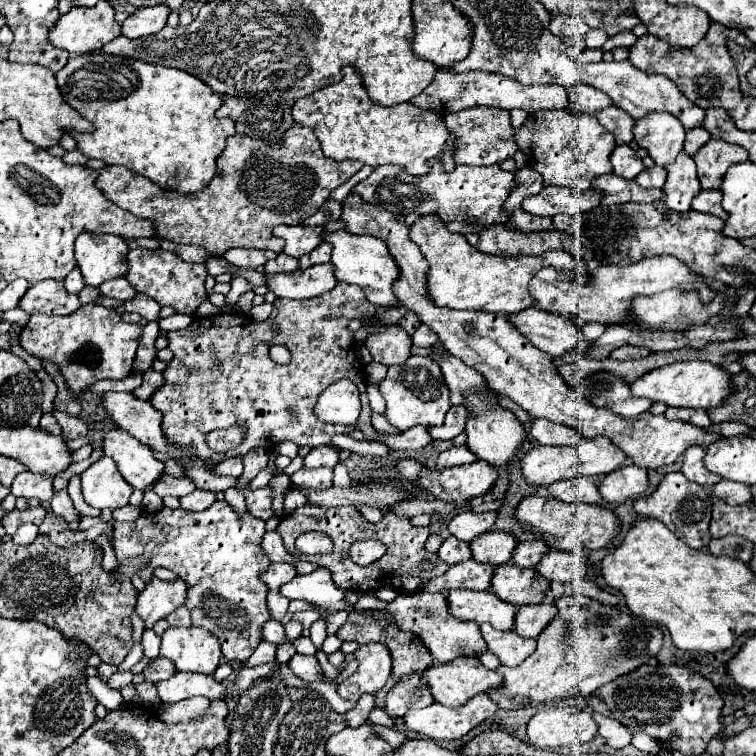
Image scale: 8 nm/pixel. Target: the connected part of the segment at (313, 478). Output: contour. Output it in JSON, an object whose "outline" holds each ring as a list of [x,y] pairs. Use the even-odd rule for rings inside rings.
{"outline":[[[318,468],[318,470],[298,470],[290,476],[294,486],[302,490],[326,490],[332,486],[332,468]]]}

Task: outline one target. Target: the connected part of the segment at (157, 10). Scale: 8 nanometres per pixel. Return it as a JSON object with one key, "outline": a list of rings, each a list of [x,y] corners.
{"outline":[[[154,6],[154,8],[140,8],[132,16],[128,16],[122,24],[122,34],[126,38],[140,38],[148,34],[156,34],[166,26],[170,10],[166,6]]]}

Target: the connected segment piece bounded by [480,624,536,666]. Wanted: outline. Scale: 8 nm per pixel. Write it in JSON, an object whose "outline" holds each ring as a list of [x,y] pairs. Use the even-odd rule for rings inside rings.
{"outline":[[[480,624],[480,632],[488,644],[488,650],[498,656],[498,660],[506,666],[518,666],[524,656],[530,656],[536,650],[534,640],[526,640],[516,632],[494,630],[490,624]]]}

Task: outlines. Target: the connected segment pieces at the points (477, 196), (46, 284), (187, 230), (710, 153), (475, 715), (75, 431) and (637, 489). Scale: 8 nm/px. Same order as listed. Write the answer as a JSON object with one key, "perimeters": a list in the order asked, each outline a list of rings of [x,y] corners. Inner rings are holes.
{"perimeters":[[[[492,164],[492,166],[456,166],[452,172],[428,172],[424,176],[412,176],[408,174],[402,166],[378,166],[368,178],[364,178],[362,182],[358,182],[354,186],[354,192],[360,194],[366,202],[382,206],[394,214],[438,214],[440,222],[452,232],[452,234],[478,234],[484,228],[490,228],[494,224],[504,224],[508,218],[502,212],[502,202],[506,200],[506,196],[510,194],[510,190],[516,186],[514,182],[514,174],[500,170],[500,166]]],[[[42,280],[28,288],[20,300],[20,308],[26,314],[48,314],[48,316],[68,316],[80,308],[80,298],[66,292],[62,282]]],[[[290,126],[282,138],[272,142],[234,134],[228,138],[228,146],[218,156],[216,166],[216,176],[198,194],[162,190],[124,166],[98,170],[96,186],[122,210],[152,220],[158,238],[168,238],[176,244],[196,244],[214,256],[222,256],[230,248],[248,246],[278,254],[284,242],[272,234],[272,228],[278,224],[302,224],[328,200],[334,188],[362,168],[358,160],[334,162],[324,158],[318,138],[304,126]]],[[[708,140],[696,154],[694,162],[698,166],[698,180],[702,188],[720,188],[726,170],[732,164],[746,162],[748,154],[742,146],[734,146],[722,140]]],[[[476,694],[470,702],[456,708],[434,702],[422,710],[410,710],[410,714],[404,716],[404,724],[412,732],[432,740],[458,740],[496,710],[498,706],[486,694]]],[[[56,412],[54,414],[54,418],[58,420],[58,424],[62,426],[62,430],[64,430],[64,434],[72,440],[72,438],[80,438],[80,436],[86,436],[86,424],[80,420],[80,418],[74,418],[74,416],[70,416],[70,414],[66,414],[66,412]]],[[[628,464],[606,474],[598,488],[606,502],[624,502],[628,498],[636,498],[648,488],[648,476],[644,468]]]]}

